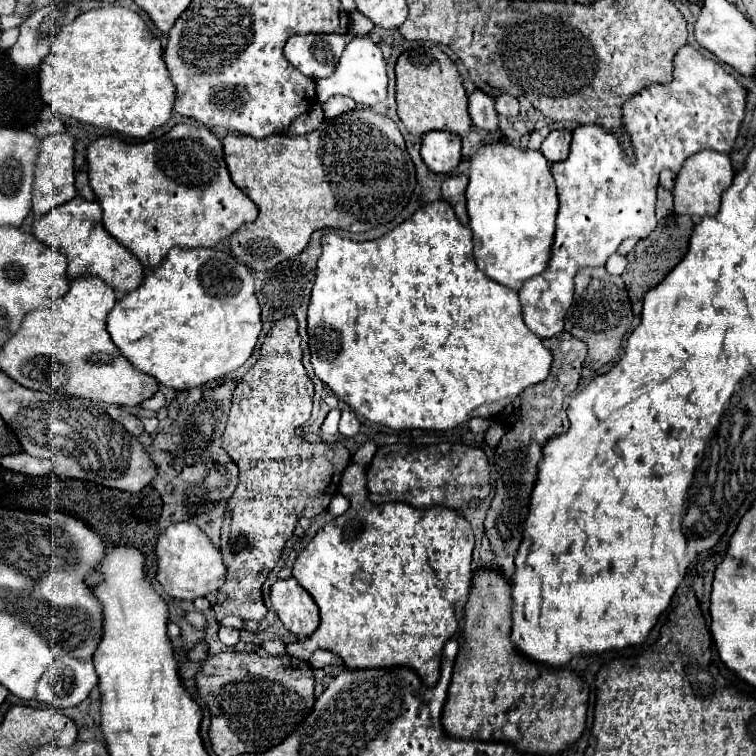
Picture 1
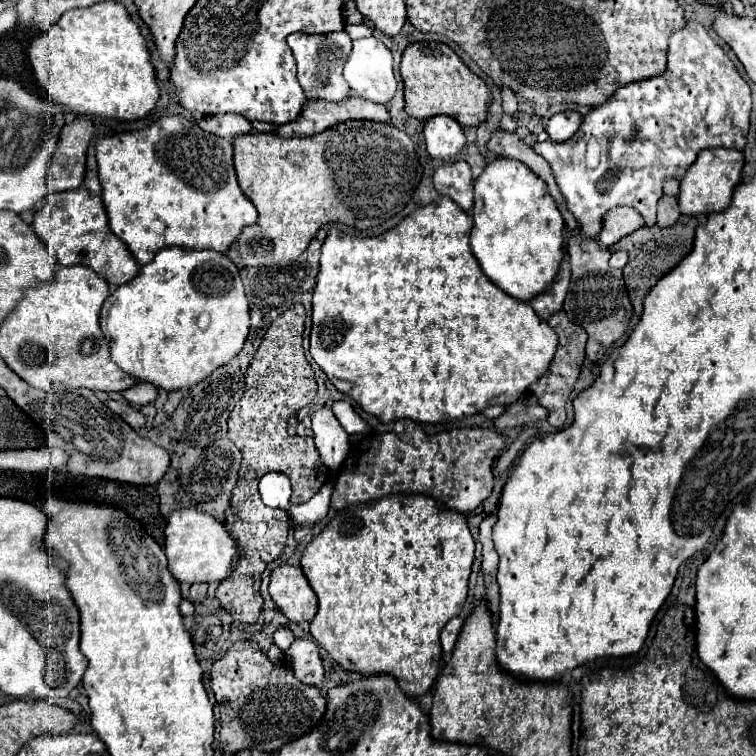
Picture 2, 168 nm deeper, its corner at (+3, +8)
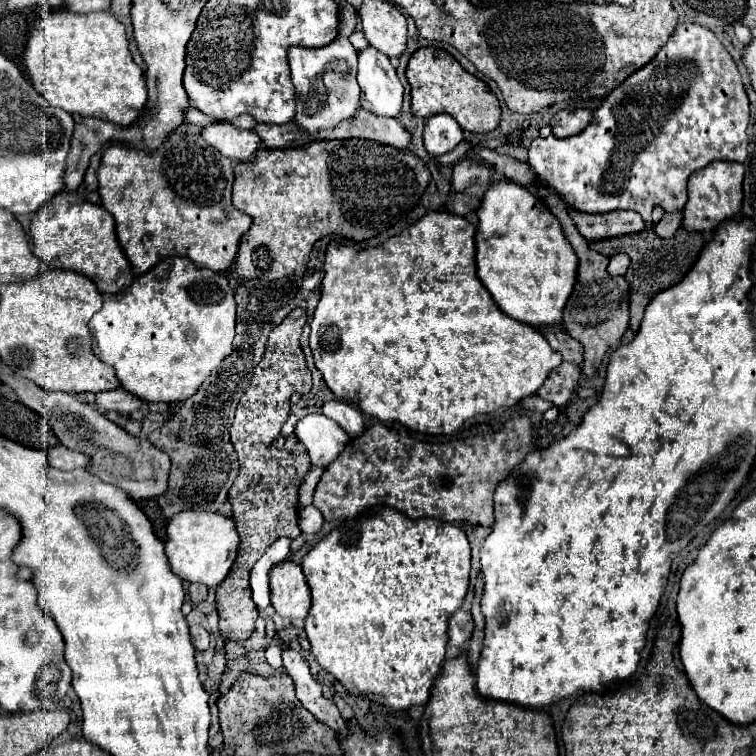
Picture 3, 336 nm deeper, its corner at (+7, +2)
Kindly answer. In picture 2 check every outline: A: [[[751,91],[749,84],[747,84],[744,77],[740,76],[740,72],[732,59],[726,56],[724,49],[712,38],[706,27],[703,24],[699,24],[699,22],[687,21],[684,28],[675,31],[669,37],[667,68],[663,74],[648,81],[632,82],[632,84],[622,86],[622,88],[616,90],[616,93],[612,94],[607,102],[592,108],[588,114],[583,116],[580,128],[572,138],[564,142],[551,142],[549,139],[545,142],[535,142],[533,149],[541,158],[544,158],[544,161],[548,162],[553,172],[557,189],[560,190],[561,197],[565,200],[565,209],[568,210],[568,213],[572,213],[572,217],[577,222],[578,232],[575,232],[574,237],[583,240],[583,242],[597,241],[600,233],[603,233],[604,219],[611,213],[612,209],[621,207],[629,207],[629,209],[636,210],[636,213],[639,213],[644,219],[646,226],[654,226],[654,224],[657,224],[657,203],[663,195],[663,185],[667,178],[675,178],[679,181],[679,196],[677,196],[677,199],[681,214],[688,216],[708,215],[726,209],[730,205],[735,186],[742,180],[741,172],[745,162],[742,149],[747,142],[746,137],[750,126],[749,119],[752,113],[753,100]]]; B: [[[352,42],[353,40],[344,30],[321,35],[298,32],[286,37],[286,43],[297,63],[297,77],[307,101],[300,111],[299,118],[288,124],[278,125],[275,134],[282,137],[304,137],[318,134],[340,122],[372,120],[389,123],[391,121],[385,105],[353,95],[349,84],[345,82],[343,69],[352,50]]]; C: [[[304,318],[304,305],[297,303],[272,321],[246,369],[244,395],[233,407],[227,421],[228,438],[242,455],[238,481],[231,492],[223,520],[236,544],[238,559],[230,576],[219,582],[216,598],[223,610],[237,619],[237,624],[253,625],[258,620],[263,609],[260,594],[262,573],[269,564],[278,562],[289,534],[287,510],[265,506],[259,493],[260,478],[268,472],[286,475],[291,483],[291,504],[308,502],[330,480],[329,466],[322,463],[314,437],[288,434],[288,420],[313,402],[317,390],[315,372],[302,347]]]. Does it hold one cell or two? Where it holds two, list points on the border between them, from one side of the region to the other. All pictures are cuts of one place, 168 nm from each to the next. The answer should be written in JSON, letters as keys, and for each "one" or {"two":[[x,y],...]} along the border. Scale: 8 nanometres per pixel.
{"A":{"two":[[741,151],[721,146],[705,147],[678,180]]},"B":{"two":[[352,94],[337,101],[329,101],[322,98],[307,99]]},"C":"one"}

